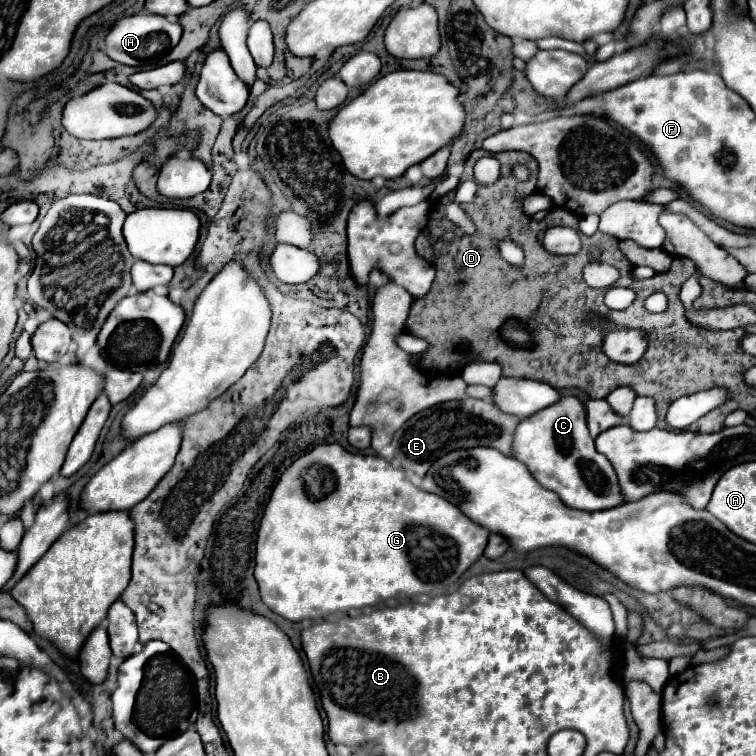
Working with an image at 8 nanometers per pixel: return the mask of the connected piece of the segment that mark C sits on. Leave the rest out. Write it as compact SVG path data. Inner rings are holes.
M566 394L550 408L522 418L514 432L512 458L526 464L540 486L556 492L560 500L578 510L608 510L624 502L616 482L616 472L606 456L598 454L588 434L584 402Z

